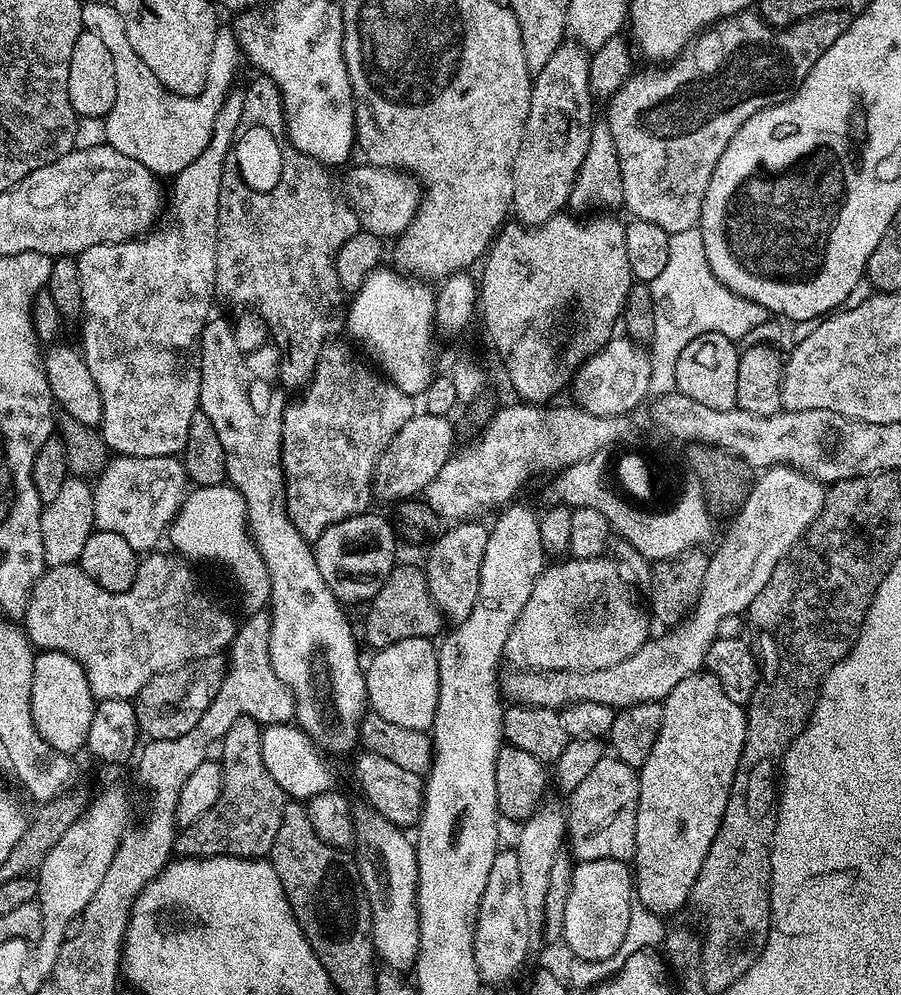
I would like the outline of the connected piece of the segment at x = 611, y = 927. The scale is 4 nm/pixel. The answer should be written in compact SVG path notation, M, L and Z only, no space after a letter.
M582 860L572 869L572 881L570 882L570 898L566 898L566 922L564 923L563 943L568 943L568 948L573 957L577 960L594 960L610 957L618 946L622 945L622 940L626 935L627 926L630 921L630 910L634 901L634 872L623 860Z

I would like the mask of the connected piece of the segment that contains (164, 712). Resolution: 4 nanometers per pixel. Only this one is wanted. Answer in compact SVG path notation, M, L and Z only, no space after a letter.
M216 653L150 678L134 698L141 733L151 740L173 740L192 730L221 689L227 672L227 657Z

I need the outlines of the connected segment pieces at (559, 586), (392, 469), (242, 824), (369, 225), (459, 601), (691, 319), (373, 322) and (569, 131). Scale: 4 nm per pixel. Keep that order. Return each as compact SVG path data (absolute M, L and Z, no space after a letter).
M564 558L559 562L549 563L534 582L530 599L526 606L522 606L522 614L518 614L514 630L510 630L510 638L506 638L503 659L507 663L509 660L513 669L529 672L590 672L614 666L633 656L650 639L649 617L644 617L636 609L632 599L633 593L622 582L622 578L618 578L618 570L611 559Z
M423 410L413 414L410 422L406 422L406 426L402 426L402 430L398 430L396 437L388 443L388 451L380 456L374 477L375 495L393 502L419 497L430 486L430 482L438 478L442 466L446 466L446 462L454 455L457 444L452 422L447 416Z
M251 716L238 718L219 741L218 763L223 772L221 794L214 806L177 835L174 852L180 858L233 856L255 860L269 855L282 826L286 797L262 762L262 725Z
M360 162L357 168L352 168L348 172L346 199L359 216L363 231L381 238L398 238L408 229L408 223L412 221L420 206L422 188L415 179L409 178L403 171L374 168L367 162Z
M456 522L449 527L452 528L449 532L442 533L440 537L437 535L431 541L432 553L428 556L428 564L423 565L424 577L430 586L430 598L434 598L445 621L452 626L466 622L466 618L470 618L470 610L474 610L474 602L478 602L489 525L476 523L480 522Z
M698 226L671 233L668 241L669 261L661 274L648 284L654 302L654 330L648 352L651 358L648 390L653 397L676 391L678 355L690 342L708 333L722 334L738 342L770 318L764 306L734 294L717 281L717 276L710 270Z
M381 266L371 272L351 297L346 308L346 332L364 347L363 355L402 394L420 398L434 375L432 351L436 344L432 341L432 330L438 326L436 292L428 289L431 287L425 281L389 268Z
M565 42L560 45L554 58L550 58L550 62L546 62L546 66L542 66L542 70L535 73L530 94L530 114L526 118L526 130L522 138L522 150L518 150L518 158L514 162L512 212L519 223L535 226L565 211L572 188L576 185L580 167L586 158L586 150L590 150L594 97L589 90L589 59L589 53L579 43Z

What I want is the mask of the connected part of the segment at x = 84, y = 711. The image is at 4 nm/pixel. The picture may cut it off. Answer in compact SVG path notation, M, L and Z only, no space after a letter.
M41 651L34 662L34 682L30 704L38 734L54 746L54 750L76 754L88 742L90 722L94 718L97 699L92 695L90 682L83 667L68 654Z

